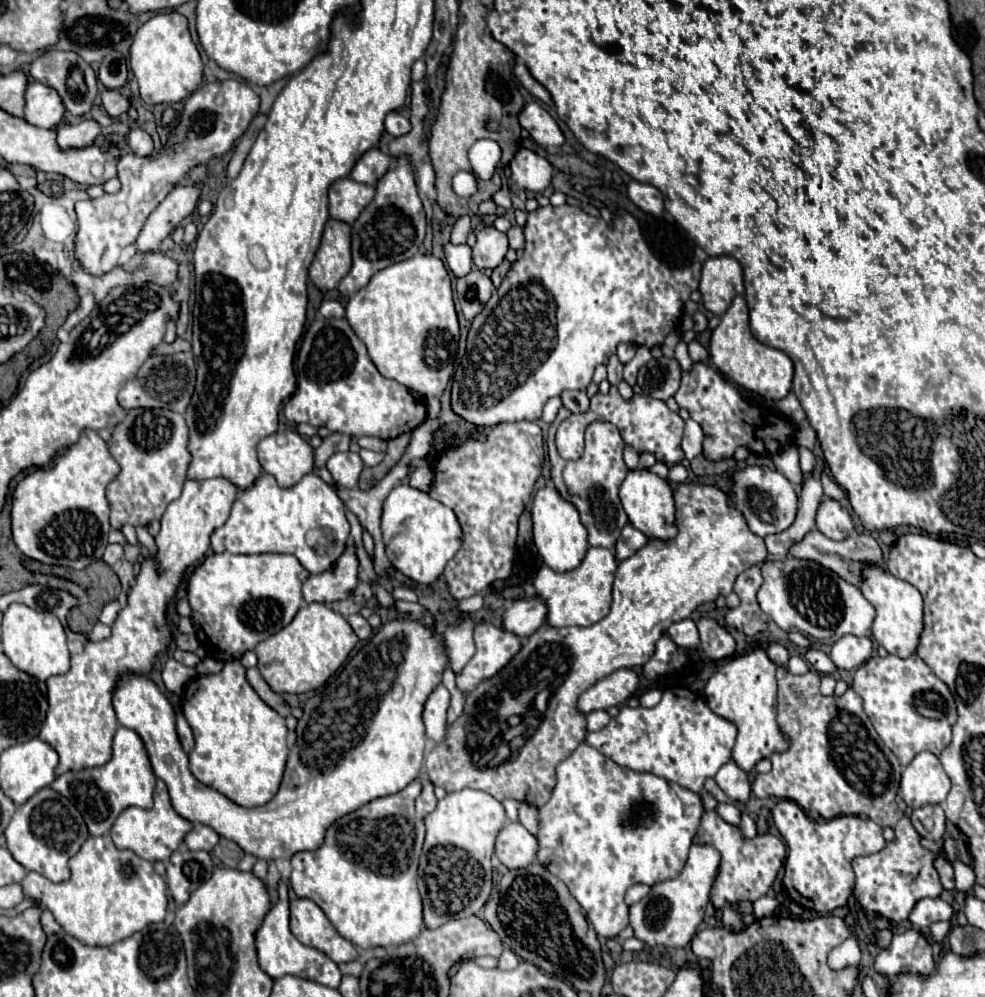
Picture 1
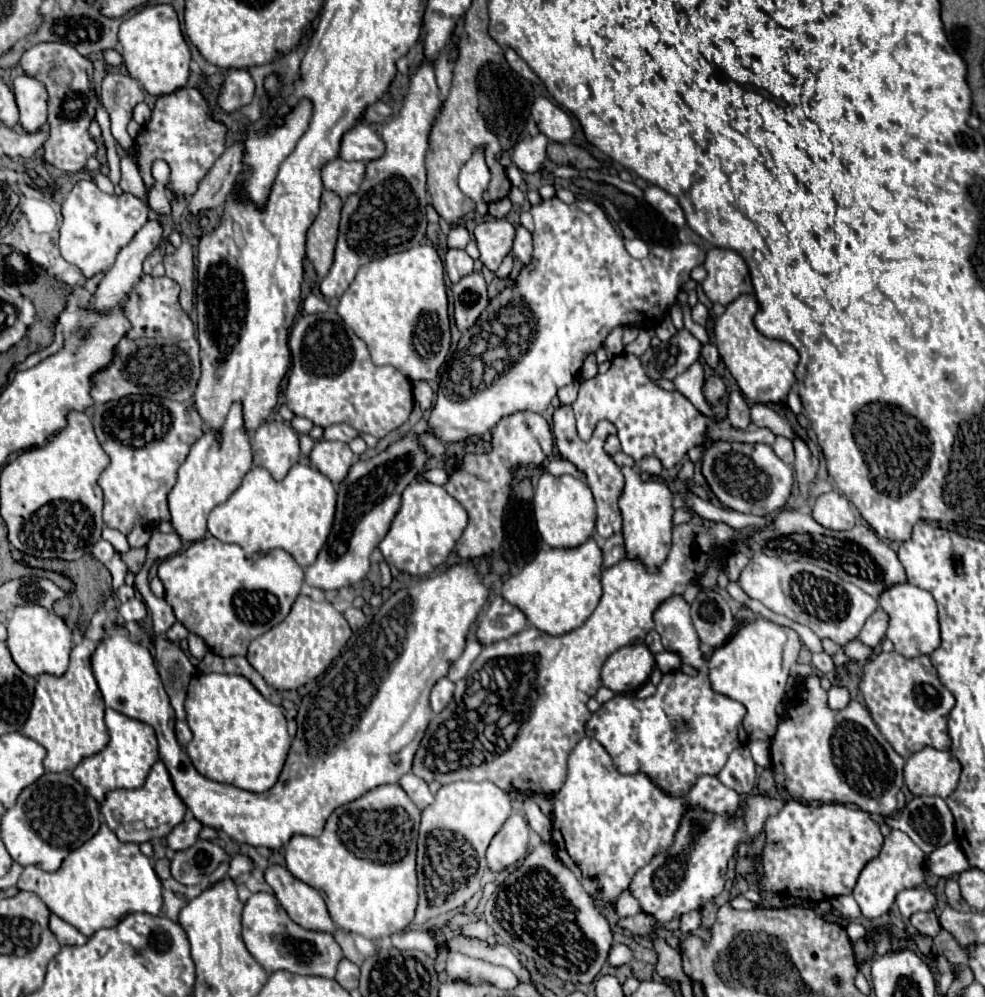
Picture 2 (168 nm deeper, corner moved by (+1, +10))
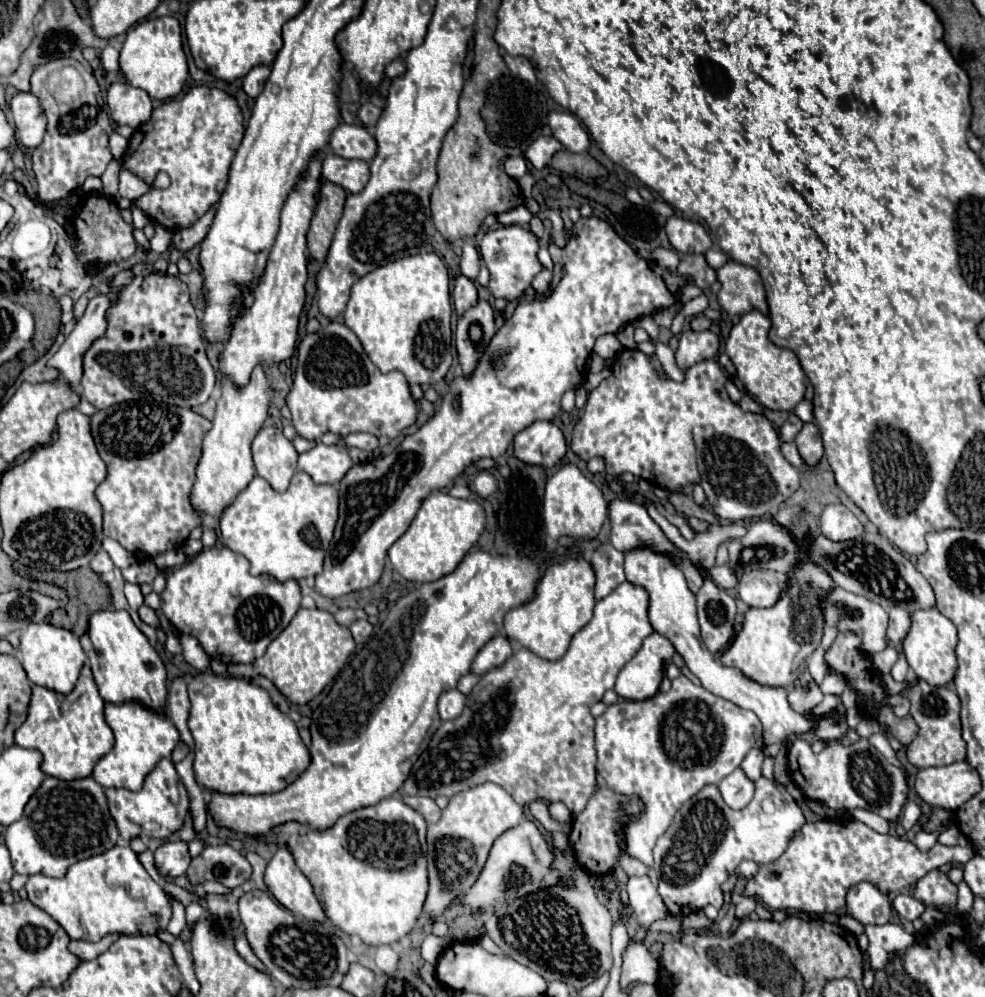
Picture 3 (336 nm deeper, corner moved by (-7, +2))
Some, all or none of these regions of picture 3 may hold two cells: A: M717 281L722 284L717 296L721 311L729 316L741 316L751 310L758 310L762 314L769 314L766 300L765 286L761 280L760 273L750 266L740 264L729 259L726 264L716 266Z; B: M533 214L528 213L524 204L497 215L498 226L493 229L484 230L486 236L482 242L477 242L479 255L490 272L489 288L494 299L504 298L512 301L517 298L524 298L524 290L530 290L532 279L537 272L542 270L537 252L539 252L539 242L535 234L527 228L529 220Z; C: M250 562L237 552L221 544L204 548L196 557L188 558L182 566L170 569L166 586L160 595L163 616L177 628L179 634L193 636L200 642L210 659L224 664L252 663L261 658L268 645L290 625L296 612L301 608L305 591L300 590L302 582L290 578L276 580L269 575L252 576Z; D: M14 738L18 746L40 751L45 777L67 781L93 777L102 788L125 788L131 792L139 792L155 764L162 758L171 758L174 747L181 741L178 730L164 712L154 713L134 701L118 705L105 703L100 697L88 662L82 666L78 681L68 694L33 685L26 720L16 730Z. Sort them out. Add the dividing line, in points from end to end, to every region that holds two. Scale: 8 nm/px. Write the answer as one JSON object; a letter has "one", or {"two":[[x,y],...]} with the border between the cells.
{"A":"one","B":{"two":[[498,225],[517,224],[526,226]]},"C":"one","D":{"two":[[105,703],[103,709],[104,719],[113,734],[114,743],[93,766],[91,776]]}}

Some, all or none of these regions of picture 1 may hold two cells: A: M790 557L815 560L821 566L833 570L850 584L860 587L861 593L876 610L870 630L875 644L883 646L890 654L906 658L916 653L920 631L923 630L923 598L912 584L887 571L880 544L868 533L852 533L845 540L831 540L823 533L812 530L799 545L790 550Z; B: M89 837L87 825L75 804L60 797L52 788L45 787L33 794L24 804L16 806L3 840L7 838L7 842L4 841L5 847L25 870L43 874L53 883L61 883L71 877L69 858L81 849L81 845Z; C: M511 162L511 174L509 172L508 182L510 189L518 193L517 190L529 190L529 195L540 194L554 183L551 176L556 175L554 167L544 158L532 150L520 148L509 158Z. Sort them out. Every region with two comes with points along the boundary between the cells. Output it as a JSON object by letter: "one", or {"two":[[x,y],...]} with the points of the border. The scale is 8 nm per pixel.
{"A":{"two":[[883,565],[874,562],[864,562],[859,567],[860,586]]},"B":"one","C":"one"}

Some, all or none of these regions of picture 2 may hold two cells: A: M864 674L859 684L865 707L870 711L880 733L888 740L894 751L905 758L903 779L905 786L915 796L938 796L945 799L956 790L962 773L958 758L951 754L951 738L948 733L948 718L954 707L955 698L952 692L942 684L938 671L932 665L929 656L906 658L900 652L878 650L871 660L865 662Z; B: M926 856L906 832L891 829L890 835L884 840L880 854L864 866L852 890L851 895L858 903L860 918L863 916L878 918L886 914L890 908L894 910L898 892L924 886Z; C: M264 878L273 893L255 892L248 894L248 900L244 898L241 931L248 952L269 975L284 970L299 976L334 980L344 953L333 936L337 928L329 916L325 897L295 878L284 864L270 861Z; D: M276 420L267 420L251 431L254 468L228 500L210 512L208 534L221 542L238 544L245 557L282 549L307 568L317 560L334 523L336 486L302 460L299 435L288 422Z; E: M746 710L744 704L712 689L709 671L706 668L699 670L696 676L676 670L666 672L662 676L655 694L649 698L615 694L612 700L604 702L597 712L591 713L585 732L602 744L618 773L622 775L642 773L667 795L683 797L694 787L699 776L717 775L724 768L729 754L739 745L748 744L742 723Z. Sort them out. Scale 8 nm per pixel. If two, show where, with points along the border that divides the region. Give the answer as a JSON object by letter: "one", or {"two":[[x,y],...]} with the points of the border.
{"A":{"two":[[948,751],[927,746],[919,751],[915,751],[906,760]]},"B":"one","C":{"two":[[273,893],[287,915],[299,925],[312,930],[332,933]]},"D":{"two":[[301,460],[279,480],[275,479],[263,467],[254,465]]},"E":"one"}

